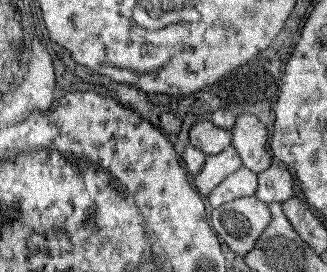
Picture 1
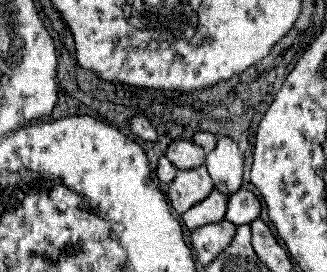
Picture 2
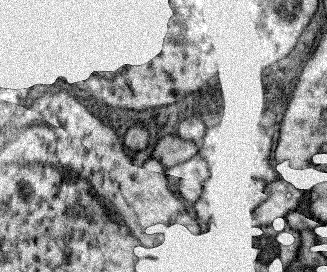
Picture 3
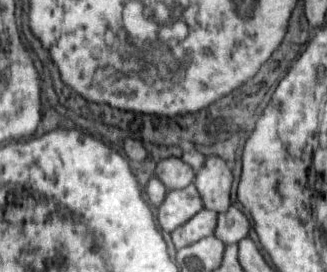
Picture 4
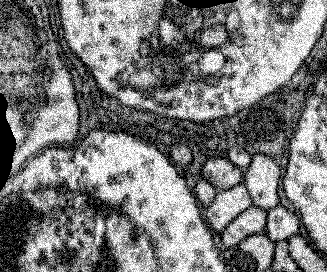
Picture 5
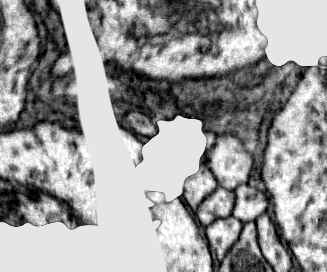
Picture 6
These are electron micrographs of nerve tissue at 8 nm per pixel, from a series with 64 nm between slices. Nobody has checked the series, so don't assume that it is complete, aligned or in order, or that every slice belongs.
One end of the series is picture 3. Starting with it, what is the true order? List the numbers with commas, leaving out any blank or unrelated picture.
3, 1, 5, 4, 2, 6

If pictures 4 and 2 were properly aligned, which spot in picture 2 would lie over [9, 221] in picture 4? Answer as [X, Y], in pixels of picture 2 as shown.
[25, 204]

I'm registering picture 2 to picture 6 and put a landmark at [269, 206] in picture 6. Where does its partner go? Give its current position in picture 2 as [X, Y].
[258, 208]

